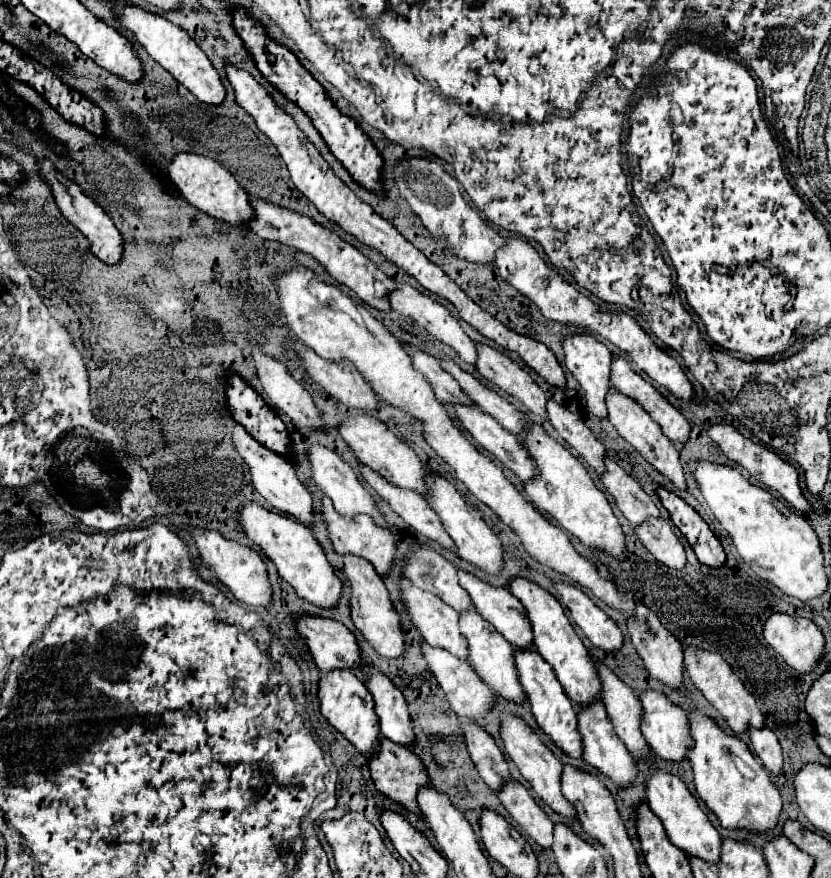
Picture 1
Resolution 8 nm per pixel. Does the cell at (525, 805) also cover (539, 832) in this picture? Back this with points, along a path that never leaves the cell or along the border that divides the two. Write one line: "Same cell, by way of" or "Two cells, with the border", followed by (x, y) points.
Same cell, by way of (532, 829)

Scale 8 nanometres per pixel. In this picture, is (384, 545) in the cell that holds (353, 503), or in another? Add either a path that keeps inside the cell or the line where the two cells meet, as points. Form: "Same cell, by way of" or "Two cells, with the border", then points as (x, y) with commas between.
Two cells, with the border (324, 496), (332, 499), (338, 514), (342, 516), (367, 514), (371, 516), (371, 519), (374, 519), (374, 522), (379, 527), (389, 529)

